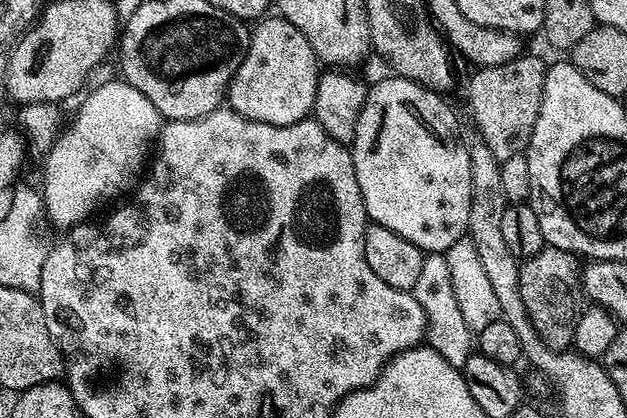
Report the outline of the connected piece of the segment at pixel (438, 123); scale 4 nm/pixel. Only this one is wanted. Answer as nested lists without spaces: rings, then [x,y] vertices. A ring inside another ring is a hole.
[[[388,75],[385,81],[380,81],[369,88],[368,98],[364,101],[362,111],[358,115],[358,127],[351,143],[352,158],[354,159],[354,171],[358,179],[358,187],[362,191],[364,206],[368,212],[369,222],[386,227],[394,231],[394,235],[402,235],[410,243],[414,243],[425,254],[441,253],[446,254],[452,244],[458,243],[466,237],[468,231],[468,220],[470,219],[470,155],[469,146],[464,145],[460,138],[460,125],[456,122],[456,113],[443,101],[441,94],[434,89],[427,89],[425,85],[419,85],[405,77]]]

